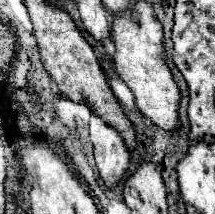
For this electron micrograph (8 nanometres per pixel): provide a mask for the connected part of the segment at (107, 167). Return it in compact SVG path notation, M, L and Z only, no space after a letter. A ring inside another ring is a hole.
M94 114L90 120L90 142L104 186L110 190L116 188L130 166L130 152L124 146L122 136Z

